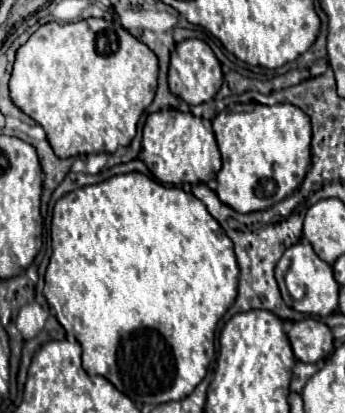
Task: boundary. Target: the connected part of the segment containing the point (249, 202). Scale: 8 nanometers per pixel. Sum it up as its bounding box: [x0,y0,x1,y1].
[213,103,311,213]

